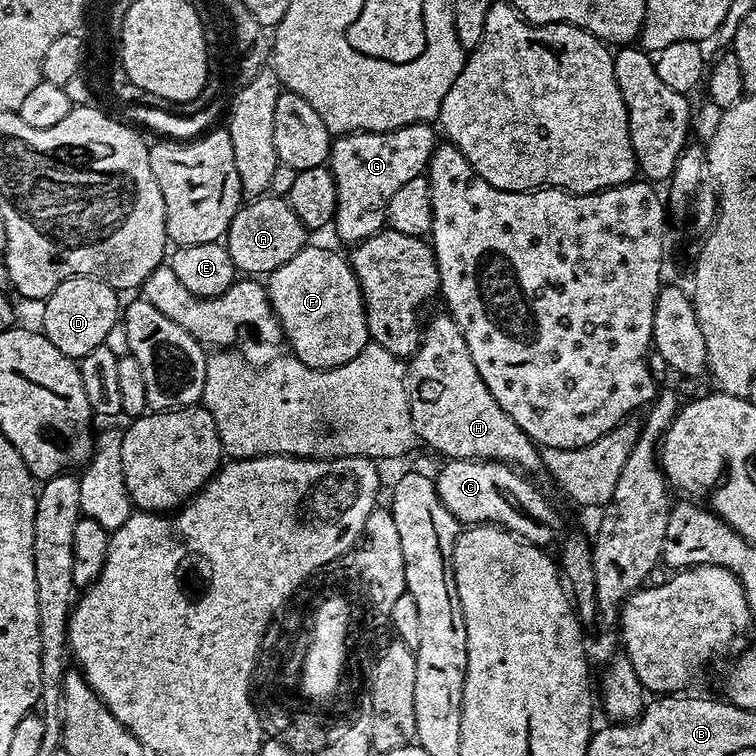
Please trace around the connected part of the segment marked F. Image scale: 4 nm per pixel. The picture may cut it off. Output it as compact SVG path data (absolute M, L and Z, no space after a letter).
M305 246L301 252L294 254L290 262L278 266L278 270L267 273L266 287L268 301L272 304L274 314L280 323L283 339L288 340L291 355L311 368L337 368L350 358L354 358L370 343L364 299L360 293L360 284L352 273L352 265L336 252L328 248Z

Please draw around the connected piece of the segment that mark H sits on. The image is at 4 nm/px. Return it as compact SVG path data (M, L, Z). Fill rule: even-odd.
M451 315L436 316L432 321L427 321L426 327L422 332L420 348L407 361L406 379L408 381L408 401L410 402L410 410L412 411L412 421L414 422L414 430L416 431L419 443L421 445L429 444L436 452L441 452L441 457L451 458L453 460L494 460L501 464L511 464L517 470L523 470L525 473L541 471L540 451L537 444L524 433L514 422L514 418L510 418L510 414L506 414L506 410L502 410L502 406L498 406L498 402L494 402L494 394L490 394L490 390L486 386L486 382L482 382L482 374L478 374L478 366L474 366L474 358L470 354L470 346L466 346L466 338L462 338L462 330L452 321Z

